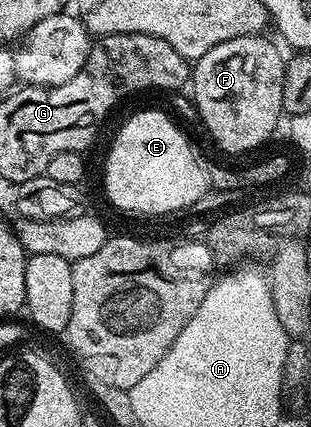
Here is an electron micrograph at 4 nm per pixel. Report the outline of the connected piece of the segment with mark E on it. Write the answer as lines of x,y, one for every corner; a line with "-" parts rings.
136,111
116,131
108,160
104,163
104,191
111,205
129,207
141,217
183,212
209,191
205,164
196,160
192,143
180,132
180,127
164,111

